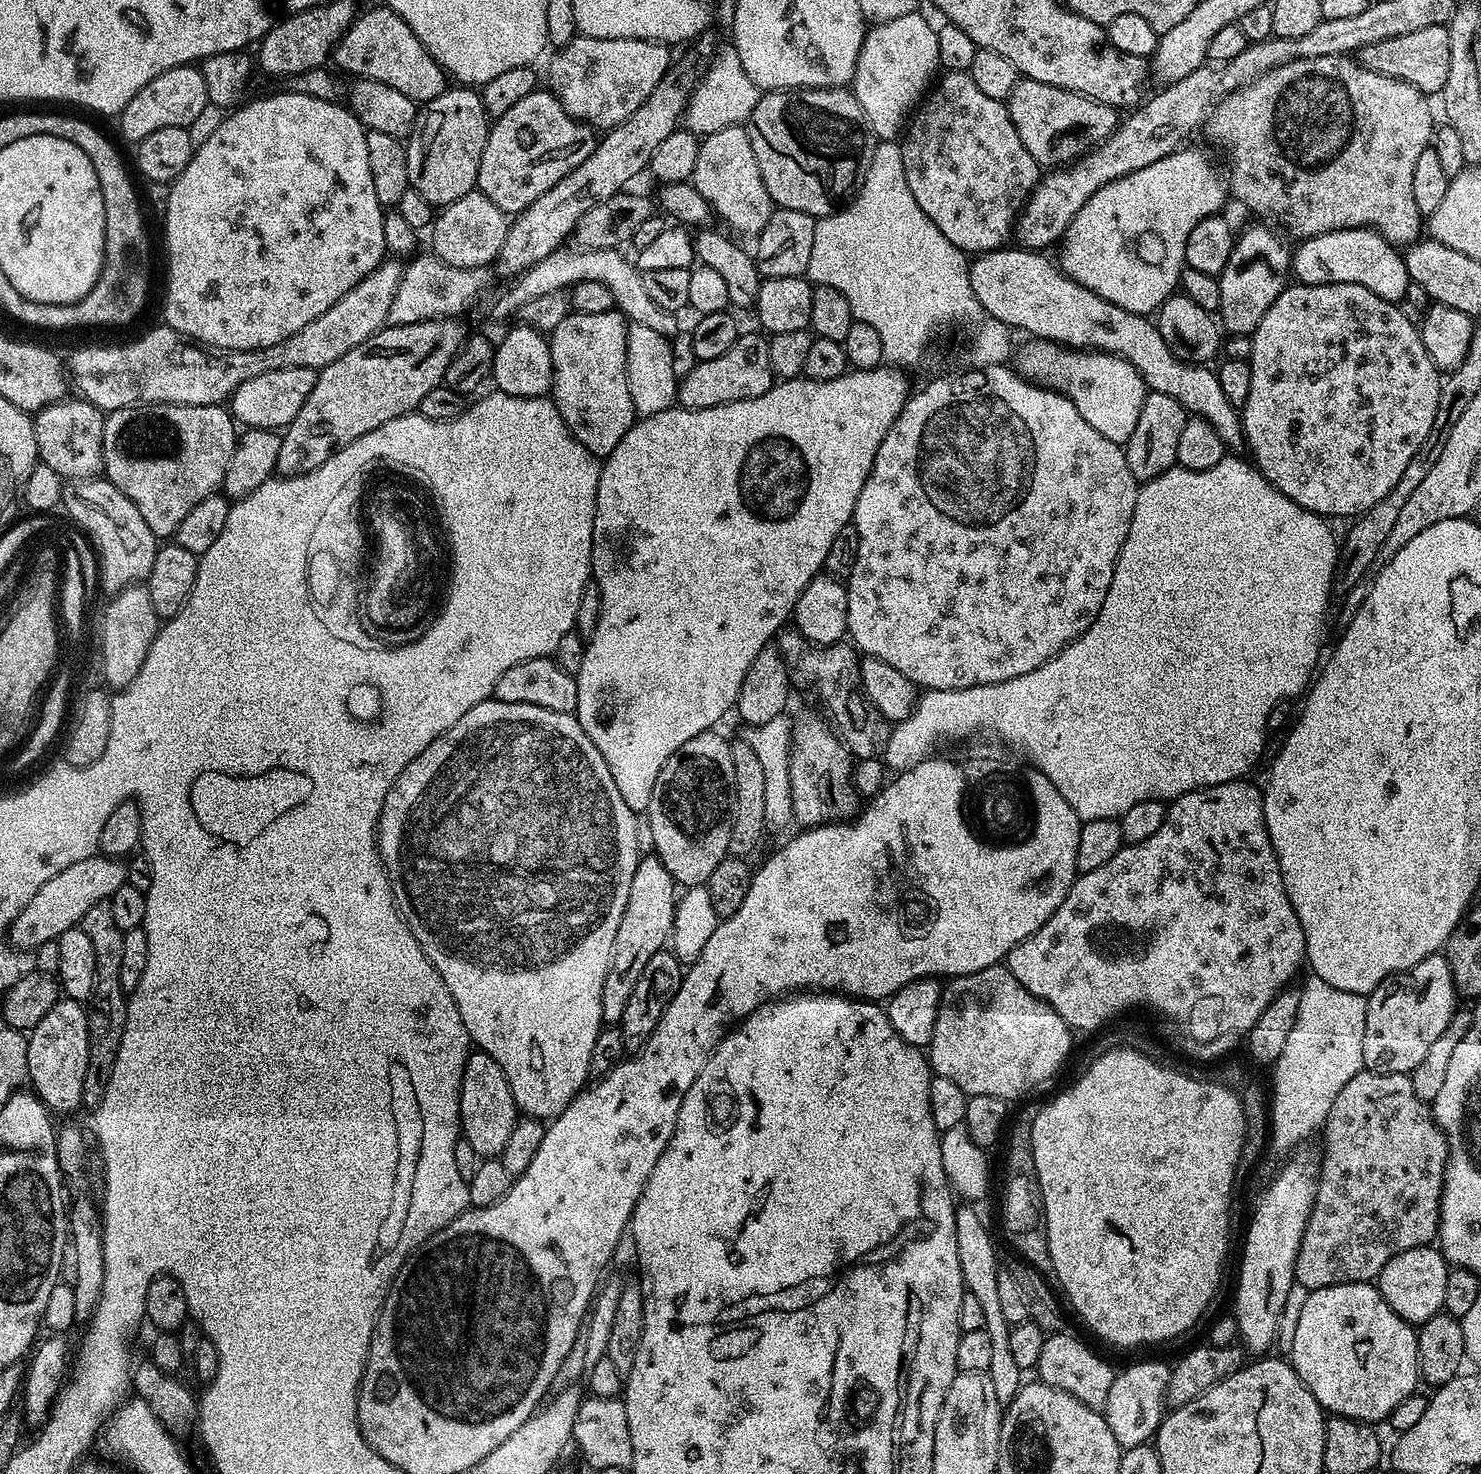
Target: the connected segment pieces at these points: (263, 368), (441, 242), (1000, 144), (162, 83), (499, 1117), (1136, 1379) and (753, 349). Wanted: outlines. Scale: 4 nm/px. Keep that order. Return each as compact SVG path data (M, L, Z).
M385 258L380 265L354 290L342 294L326 314L318 314L314 322L302 326L298 334L290 334L290 338L282 338L282 342L274 342L274 346L262 346L258 350L226 350L225 348L209 348L201 346L183 336L173 328L159 326L152 328L145 336L132 340L129 344L116 344L113 348L80 348L72 357L67 357L66 368L70 373L71 383L83 399L107 414L119 408L134 408L137 404L185 404L186 406L206 406L207 404L223 405L231 397L232 392L242 382L250 382L250 378L258 378L258 374L270 374L270 370L290 370L290 366L306 366L317 370L330 366L330 362L338 362L342 354L354 350L354 346L362 346L366 338L370 338L388 324L390 302L394 302L394 294L398 294L398 282L402 282L405 265L396 258Z
M473 190L470 194L462 194L458 202L450 202L445 208L439 209L438 215L430 225L432 232L431 251L442 262L459 268L487 269L488 263L499 257L502 246L506 242L506 234L510 220L486 194Z
M949 72L939 77L935 87L925 95L922 107L909 119L900 149L902 150L902 166L906 166L906 186L910 186L910 194L914 194L918 206L922 206L922 214L926 214L926 218L930 218L930 222L934 222L934 226L938 226L938 230L942 230L942 234L946 234L946 238L950 238L950 242L954 242L954 246L958 246L966 254L992 252L995 248L1003 248L1009 243L1010 233L1013 231L1024 203L1028 201L1028 195L1036 188L1042 175L1040 165L1034 162L1034 158L1030 158L1030 150L1022 146L1022 138L1018 138L1018 130L1014 130L1014 122L1008 113L1007 103L1003 100L986 98L986 94L982 94L982 90L974 86L974 78L967 72Z
M183 64L174 70L166 70L166 74L158 74L158 78L146 82L146 86L142 86L142 90L138 90L138 94L134 94L130 102L126 102L124 109L118 113L120 132L126 139L132 140L131 142L139 142L142 138L146 138L146 134L154 134L154 130L166 130L166 126L188 129L209 103L206 78L201 74L199 67Z
M479 1050L469 1051L460 1087L462 1138L466 1142L470 1142L470 1146L474 1146L474 1150L480 1157L499 1157L506 1142L510 1139L517 1119L518 1109L506 1074L502 1074L502 1066L498 1066L498 1062L494 1062L494 1058L490 1058L490 1054Z
M1140 1360L1121 1372L1119 1369L1113 1375L1110 1394L1102 1411L1121 1449L1137 1448L1140 1444L1148 1444L1155 1437L1156 1431L1160 1429L1160 1421L1166 1415L1164 1400L1166 1404L1171 1377L1172 1368L1160 1360Z
M752 332L746 333L745 336L744 333L737 335L734 346L730 346L726 354L709 360L697 360L690 374L679 377L679 407L706 410L710 406L722 406L730 402L758 398L758 394L766 394L766 390L772 388L774 377L768 340L763 335L760 336L755 336Z

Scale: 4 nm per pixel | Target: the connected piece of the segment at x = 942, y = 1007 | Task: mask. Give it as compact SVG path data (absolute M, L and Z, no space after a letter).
M999 963L947 981L940 994L934 1038L927 1046L926 1055L933 1073L950 1078L950 1082L954 1082L954 1086L961 1088L967 1096L990 1094L1012 1102L1015 1096L1050 1079L1063 1066L1064 1059L1072 1052L1072 1036L1073 1029L1067 1022L1049 1004L1023 988L1008 967Z

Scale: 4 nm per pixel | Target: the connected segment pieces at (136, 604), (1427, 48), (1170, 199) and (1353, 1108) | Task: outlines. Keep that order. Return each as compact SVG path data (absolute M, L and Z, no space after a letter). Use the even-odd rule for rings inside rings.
M147 587L123 588L109 600L112 601L104 612L104 624L100 628L102 669L106 672L105 685L109 689L119 690L134 682L142 670L150 646L162 627L162 620L154 610L154 602L150 602Z
M1443 24L1425 26L1402 37L1375 42L1373 45L1360 49L1358 62L1363 68L1369 68L1378 74L1386 74L1390 78L1398 78L1425 94L1443 93L1446 78L1450 74L1448 29Z
M1181 147L1166 158L1158 158L1158 162L1150 162L1142 170L1134 170L1134 174L1126 174L1106 186L1102 186L1074 214L1070 226L1064 231L1059 241L1060 260L1058 267L1074 282L1086 286L1086 290L1094 290L1106 302L1114 302L1114 306L1122 306L1122 310L1130 310L1141 314L1155 313L1169 296L1177 291L1180 283L1180 272L1186 267L1186 238L1190 238L1190 230L1202 222L1202 218L1215 216L1226 200L1226 180L1212 160L1200 148Z
M1361 1070L1342 1086L1338 1098L1334 1098L1334 1106L1330 1106L1328 1117L1322 1129L1324 1135L1324 1156L1319 1157L1319 1175L1316 1181L1316 1197L1302 1234L1302 1242L1296 1259L1294 1280L1304 1290L1325 1288L1335 1284L1363 1284L1379 1277L1380 1271L1398 1254L1406 1250L1423 1248L1437 1239L1440 1230L1440 1195L1444 1189L1444 1169L1448 1163L1448 1140L1432 1117L1431 1107L1418 1094L1414 1094L1411 1075L1402 1072L1369 1072Z

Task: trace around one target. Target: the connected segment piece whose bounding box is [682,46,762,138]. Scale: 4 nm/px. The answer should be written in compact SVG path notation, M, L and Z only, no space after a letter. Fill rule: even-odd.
M725 46L719 52L720 49L711 57L682 117L688 131L696 133L701 138L718 130L726 130L735 124L743 125L750 118L754 106L762 95L761 89L757 88L754 82L750 82L750 74L742 70L736 49Z

